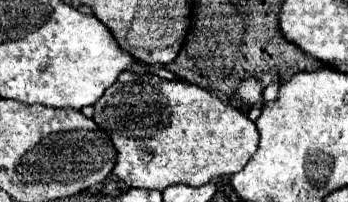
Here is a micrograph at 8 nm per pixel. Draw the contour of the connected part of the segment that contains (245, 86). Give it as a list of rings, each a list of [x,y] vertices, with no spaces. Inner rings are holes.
[[[248,78],[244,80],[240,86],[238,86],[238,96],[240,100],[244,102],[244,108],[252,108],[254,104],[262,102],[262,84],[256,82],[254,78]]]

